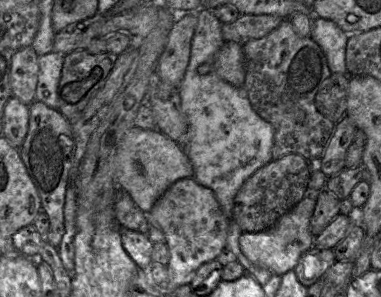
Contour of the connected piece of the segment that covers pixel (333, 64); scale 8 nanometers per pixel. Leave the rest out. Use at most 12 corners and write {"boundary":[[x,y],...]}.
{"boundary":[[318,17],[310,37],[321,47],[330,72],[347,74],[350,36]]}

